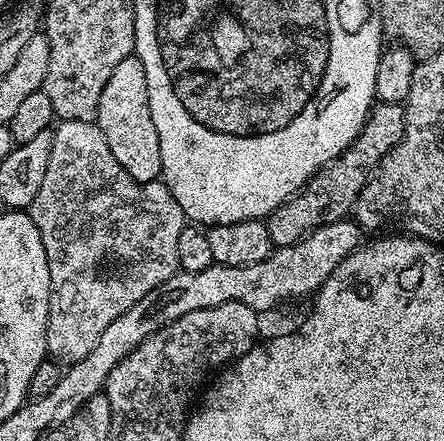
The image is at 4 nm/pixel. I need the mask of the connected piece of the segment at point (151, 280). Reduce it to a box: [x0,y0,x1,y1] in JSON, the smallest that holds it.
[29,120,185,366]

